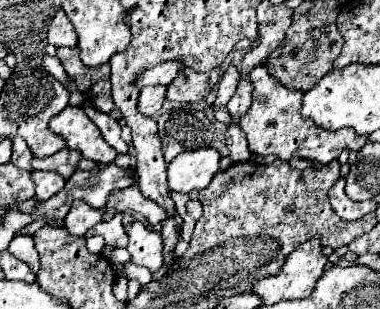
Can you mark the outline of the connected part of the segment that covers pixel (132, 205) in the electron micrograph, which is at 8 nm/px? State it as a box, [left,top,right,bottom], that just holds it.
[108,187,166,225]

